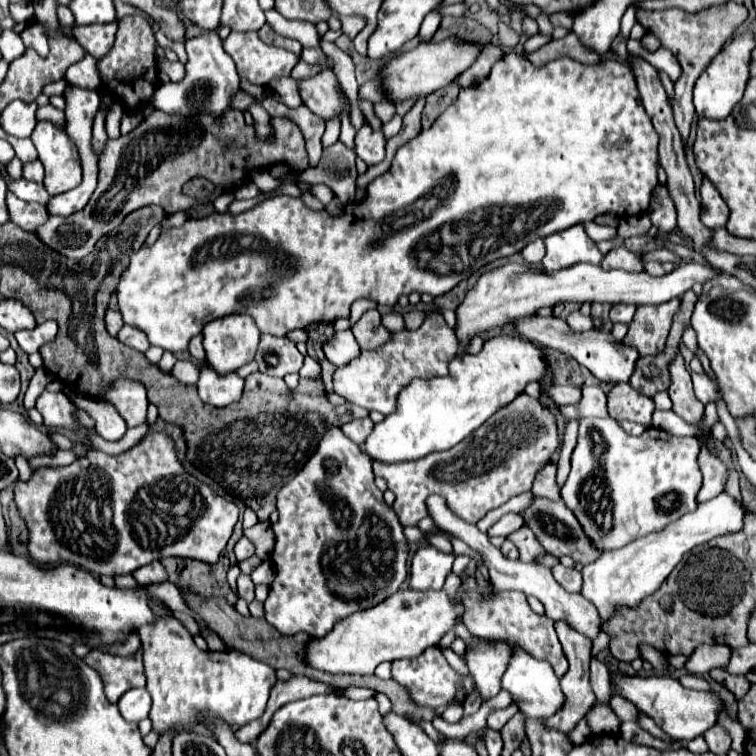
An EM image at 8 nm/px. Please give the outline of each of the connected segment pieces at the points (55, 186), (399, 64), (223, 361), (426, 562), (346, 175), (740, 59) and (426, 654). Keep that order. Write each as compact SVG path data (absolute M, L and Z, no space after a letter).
M39 121L31 141L37 147L39 161L45 167L43 187L51 197L71 191L81 183L81 163L77 159L77 149L65 131L57 129L49 121Z
M449 37L437 43L421 43L415 49L407 53L397 53L391 57L387 67L381 73L381 83L387 91L387 95L397 103L407 97L427 97L445 85L449 85L457 75L461 75L465 69L469 69L479 53L483 51L483 45L479 43L467 43L457 37Z
M247 313L225 315L203 327L203 345L205 345L205 353L207 353L207 363L213 369L221 371L221 375L225 371L235 371L241 365L245 365L247 361L251 361L255 357L259 339L261 339L261 331L257 329L255 319Z
M431 543L421 545L411 559L411 587L417 587L417 591L425 591L425 587L443 587L451 563L453 553L439 551Z
M341 141L323 149L321 161L317 167L309 167L295 177L295 183L325 183L333 189L341 203L351 203L355 197L355 179L357 170L355 153L347 149Z
M749 31L749 33L735 35L719 51L719 55L711 59L711 63L695 83L695 109L699 117L725 119L725 115L729 115L729 111L741 101L745 85L749 81L749 63L751 63L753 49L755 49L755 35Z
M431 647L431 649L425 649L419 657L415 659L399 659L399 661L393 661L393 679L397 683L401 683L409 695L413 697L413 701L417 705L423 705L423 707L439 707L439 705L447 705L449 701L455 699L455 691L457 691L457 683L463 683L467 693L471 691L471 679L469 677L461 677L459 673L455 673L451 669L451 665L447 663L447 659L443 657L441 649L439 647Z

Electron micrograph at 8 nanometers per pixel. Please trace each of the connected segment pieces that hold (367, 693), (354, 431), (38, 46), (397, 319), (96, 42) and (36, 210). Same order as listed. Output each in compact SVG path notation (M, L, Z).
M349 687L343 689L345 693L341 693L341 697L349 697L349 699L373 699L375 691L373 689L361 689L361 687Z
M369 417L367 419L353 419L347 425L343 425L341 429L345 431L345 435L349 439L353 439L353 443L357 443L361 447L361 443L365 443L365 439L369 437L369 433L373 429L373 421Z
M35 21L29 27L25 27L25 31L21 33L21 41L25 47L35 49L41 57L49 55L49 39L47 39L47 29Z
M385 313L385 315L381 315L381 323L385 323L389 331L401 331L401 329L405 329L403 327L403 317L399 313Z
M117 23L73 27L73 35L77 43L95 59L103 59L111 51L115 43L115 33L117 33Z
M7 193L7 207L9 207L11 221L29 233L33 233L35 227L45 223L45 219L47 219L47 211L43 205L21 201L13 193Z

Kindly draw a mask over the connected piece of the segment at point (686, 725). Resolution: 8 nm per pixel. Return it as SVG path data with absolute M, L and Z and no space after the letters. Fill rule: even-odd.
M615 673L611 681L617 685L619 695L633 703L639 713L645 713L651 717L667 735L671 735L677 741L691 741L699 735L703 735L709 727L717 725L717 707L721 707L721 699L713 691L693 691L685 689L675 677L663 675L663 677L639 677L639 675L625 675Z

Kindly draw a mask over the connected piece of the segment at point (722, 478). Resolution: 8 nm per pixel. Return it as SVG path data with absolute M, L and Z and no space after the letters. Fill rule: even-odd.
M705 447L701 449L697 459L699 459L699 469L703 473L703 487L697 493L697 503L703 503L707 499L717 497L725 489L729 473L727 473L727 465L721 463L717 457L713 457Z

